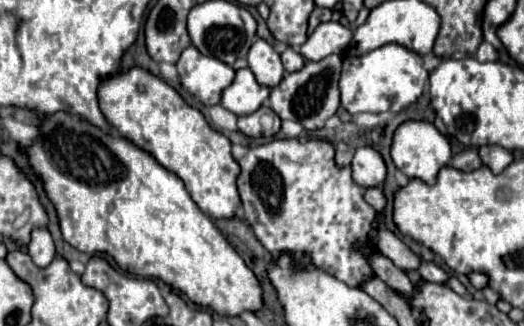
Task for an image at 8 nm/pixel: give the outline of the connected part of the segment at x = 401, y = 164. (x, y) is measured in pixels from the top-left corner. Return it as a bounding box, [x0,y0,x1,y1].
[391,121,451,185]

